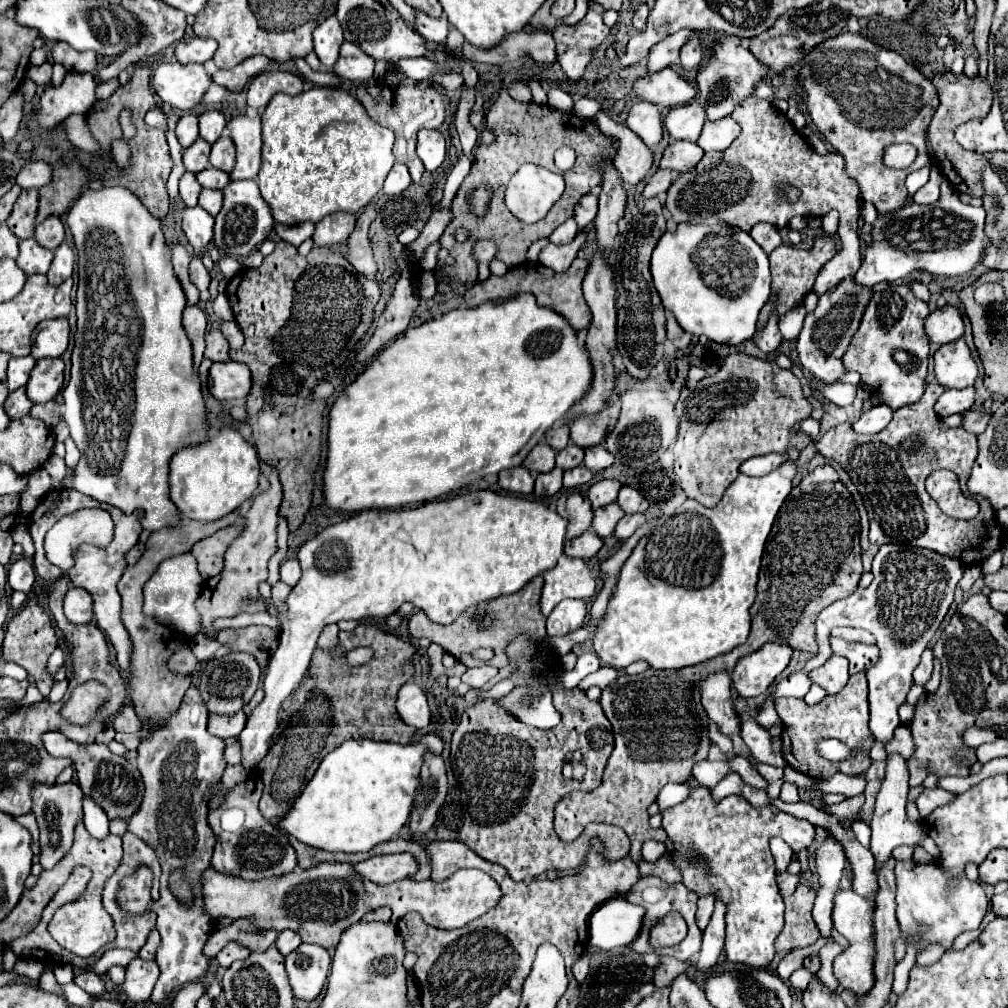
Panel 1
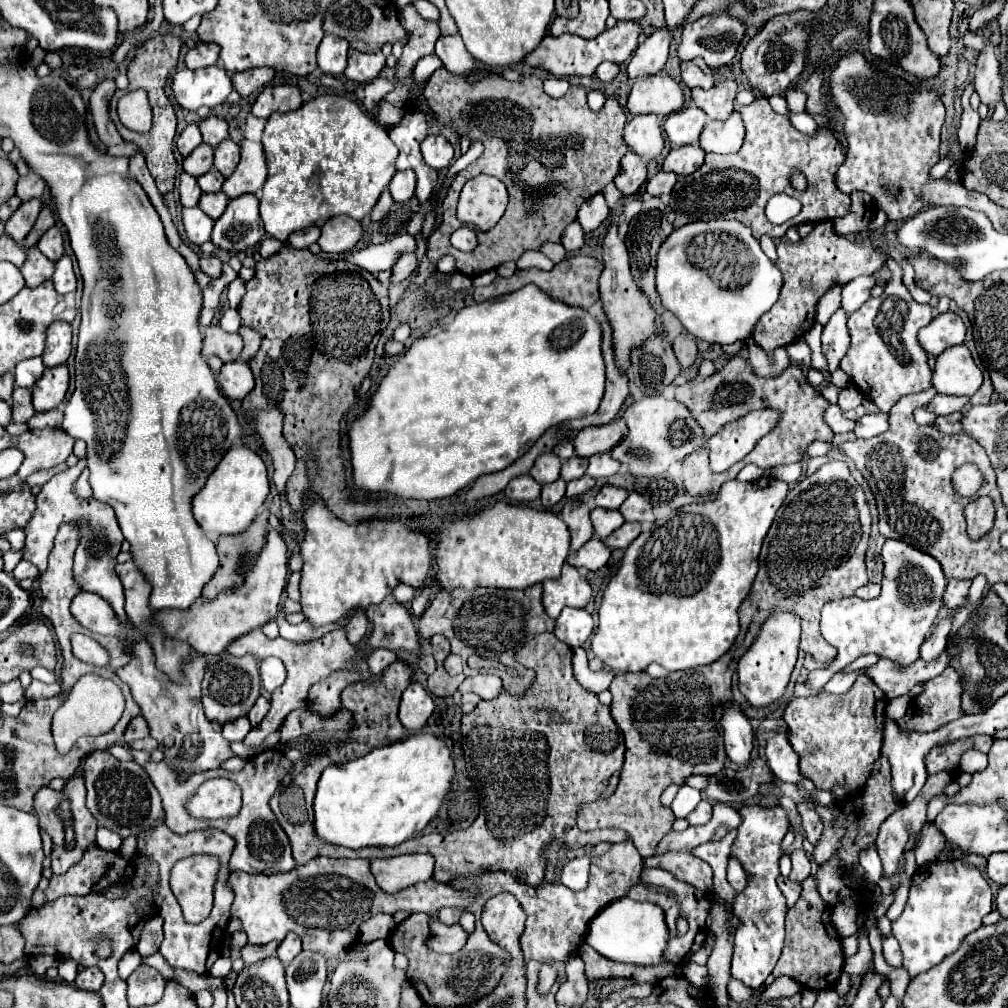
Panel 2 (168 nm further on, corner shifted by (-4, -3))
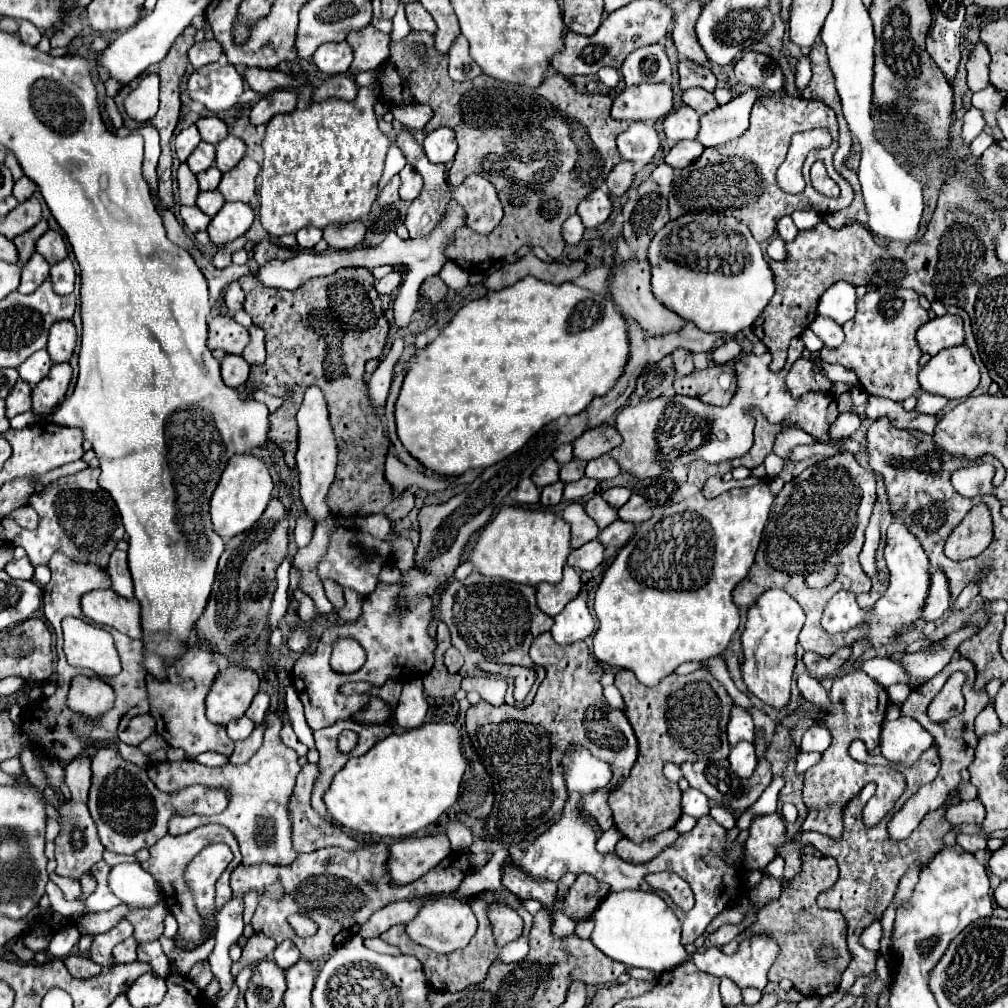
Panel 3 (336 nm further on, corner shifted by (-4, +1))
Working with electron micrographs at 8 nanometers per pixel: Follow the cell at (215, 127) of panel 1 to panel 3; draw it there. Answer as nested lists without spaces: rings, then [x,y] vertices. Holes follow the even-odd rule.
[[[206,116],[206,118],[200,118],[196,122],[198,126],[198,132],[202,136],[204,142],[208,144],[218,144],[220,140],[224,140],[228,136],[228,128],[226,128],[226,122],[220,120],[218,116]]]

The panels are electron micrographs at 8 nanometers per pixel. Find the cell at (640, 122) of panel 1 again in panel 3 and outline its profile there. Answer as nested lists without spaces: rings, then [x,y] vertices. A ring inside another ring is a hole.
[[[654,120],[632,122],[628,130],[616,138],[616,142],[622,158],[634,162],[636,166],[648,164],[660,150],[660,134]]]

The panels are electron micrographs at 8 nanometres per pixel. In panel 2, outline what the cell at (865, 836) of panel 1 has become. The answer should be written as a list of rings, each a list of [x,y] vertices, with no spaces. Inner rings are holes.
[[[868,848],[860,854],[860,866],[864,868],[866,878],[872,884],[878,884],[878,880],[882,878],[882,862],[880,862],[880,856],[878,856],[876,848]]]

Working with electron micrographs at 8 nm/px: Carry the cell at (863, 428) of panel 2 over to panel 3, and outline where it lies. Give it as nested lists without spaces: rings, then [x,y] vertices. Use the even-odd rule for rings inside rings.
[[[854,410],[840,414],[832,424],[832,438],[848,438],[860,428],[860,424],[862,424],[862,416],[856,414]]]

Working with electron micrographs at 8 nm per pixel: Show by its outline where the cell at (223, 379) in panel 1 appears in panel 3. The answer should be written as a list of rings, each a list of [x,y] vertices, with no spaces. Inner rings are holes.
[[[226,354],[224,360],[220,362],[220,366],[222,366],[222,380],[226,386],[240,388],[246,384],[248,374],[250,374],[250,366],[242,356]]]

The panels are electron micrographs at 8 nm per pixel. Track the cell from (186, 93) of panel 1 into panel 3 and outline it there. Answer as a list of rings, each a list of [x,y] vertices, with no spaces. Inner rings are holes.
[[[206,64],[194,70],[188,78],[188,96],[196,102],[202,102],[210,112],[236,106],[244,88],[244,78],[232,64]]]

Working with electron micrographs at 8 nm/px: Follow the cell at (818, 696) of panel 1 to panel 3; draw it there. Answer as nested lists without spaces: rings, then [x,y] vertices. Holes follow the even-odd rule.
[[[870,658],[870,660],[864,660],[860,664],[860,670],[866,672],[872,680],[876,680],[884,688],[888,688],[890,684],[896,684],[896,682],[908,682],[904,668],[898,666],[896,662],[888,660],[888,658]]]

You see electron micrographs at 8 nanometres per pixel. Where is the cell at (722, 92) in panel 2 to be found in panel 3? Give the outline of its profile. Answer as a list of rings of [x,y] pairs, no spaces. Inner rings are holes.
[[[688,88],[682,96],[684,104],[692,106],[698,114],[706,114],[710,110],[716,110],[718,108],[718,102],[714,98],[712,92],[706,92],[704,88]]]

